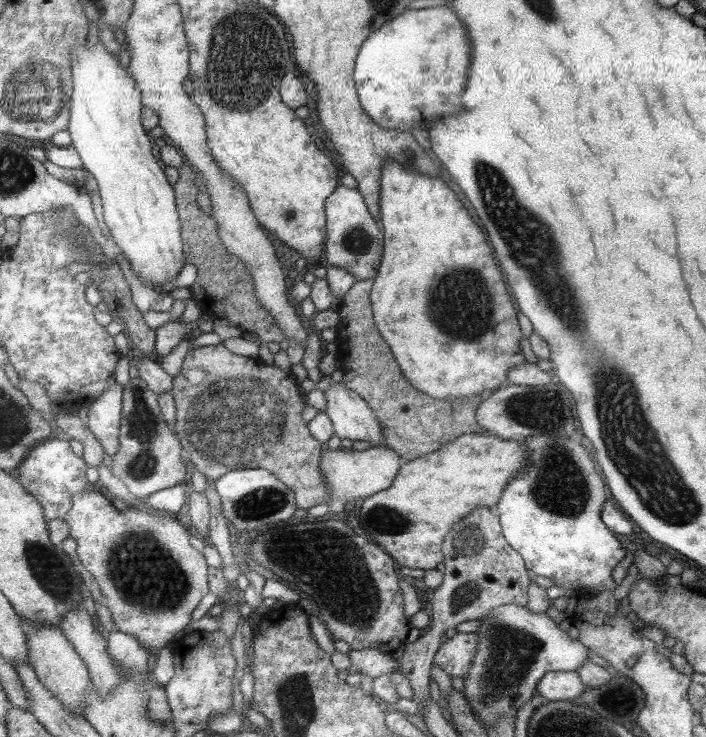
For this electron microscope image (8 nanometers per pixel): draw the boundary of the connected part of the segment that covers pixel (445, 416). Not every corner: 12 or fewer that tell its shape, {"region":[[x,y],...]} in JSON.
{"region":[[372,278],[335,308],[340,385],[402,465],[477,433],[482,395],[409,384],[374,324]]}

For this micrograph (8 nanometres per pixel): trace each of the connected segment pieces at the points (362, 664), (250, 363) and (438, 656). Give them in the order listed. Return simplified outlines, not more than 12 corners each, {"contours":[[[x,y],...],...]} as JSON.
{"contours":[[[372,648],[350,650],[357,673],[375,677],[396,671],[397,658]],[[221,342],[172,377],[183,453],[329,499],[291,370]],[[476,632],[439,644],[432,665],[463,678],[472,665]]]}

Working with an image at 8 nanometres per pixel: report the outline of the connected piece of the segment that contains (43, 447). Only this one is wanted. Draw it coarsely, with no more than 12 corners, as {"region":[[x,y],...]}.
{"region":[[51,437],[29,451],[17,479],[63,519],[88,484],[87,463]]}

